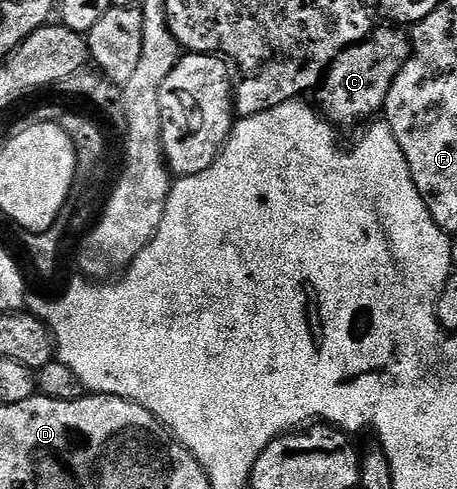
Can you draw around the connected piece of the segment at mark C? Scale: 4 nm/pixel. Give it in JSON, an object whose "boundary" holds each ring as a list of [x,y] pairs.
{"boundary":[[[378,26],[363,42],[351,45],[346,51],[339,53],[339,57],[335,57],[335,61],[325,72],[316,92],[316,102],[321,113],[341,129],[353,127],[364,119],[372,120],[372,115],[384,108],[395,77],[404,71],[405,62],[410,58],[410,36],[393,27]]]}

